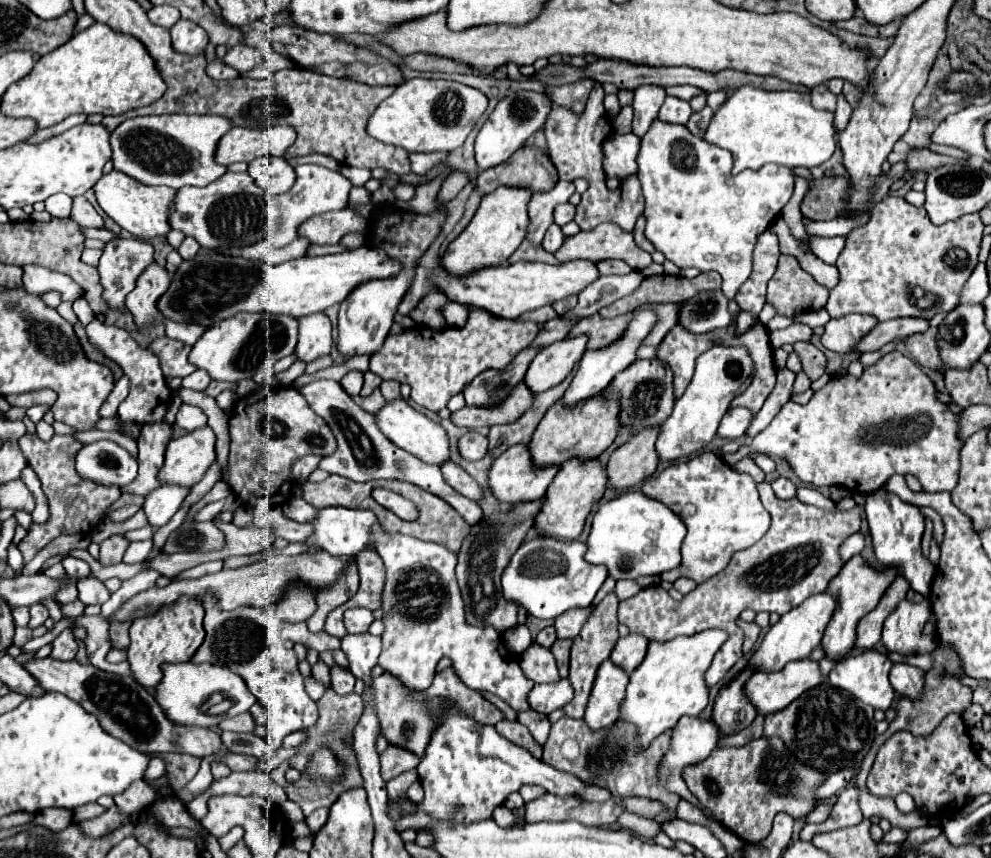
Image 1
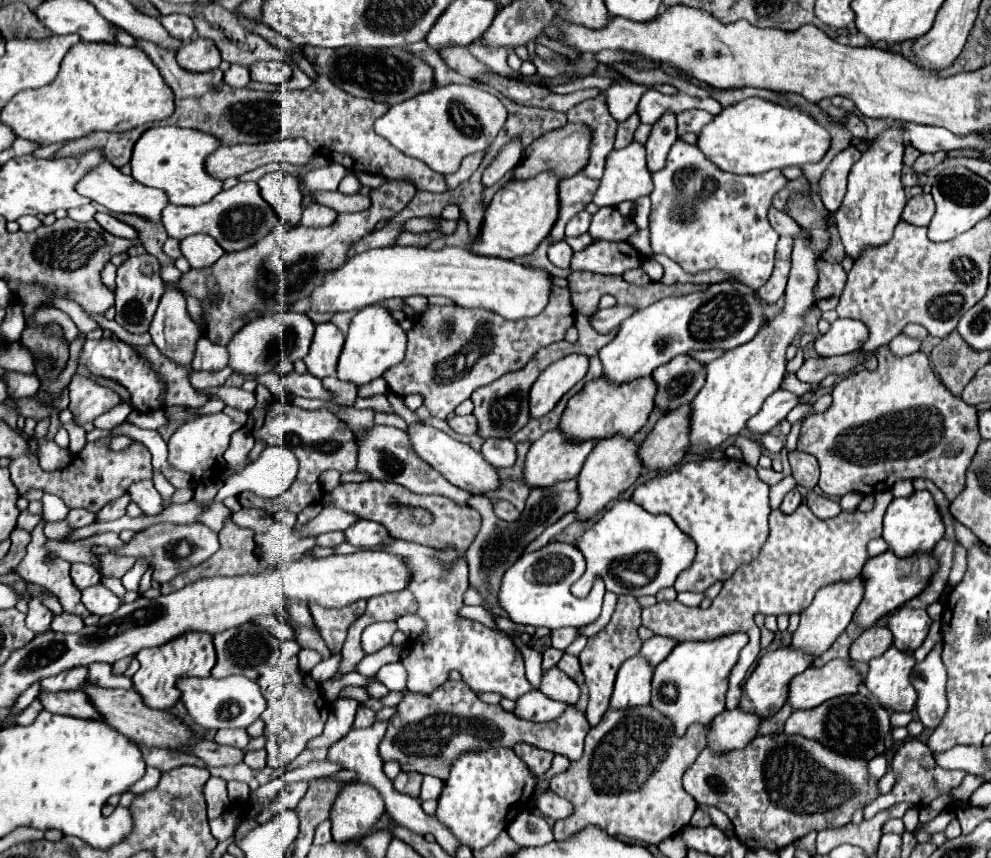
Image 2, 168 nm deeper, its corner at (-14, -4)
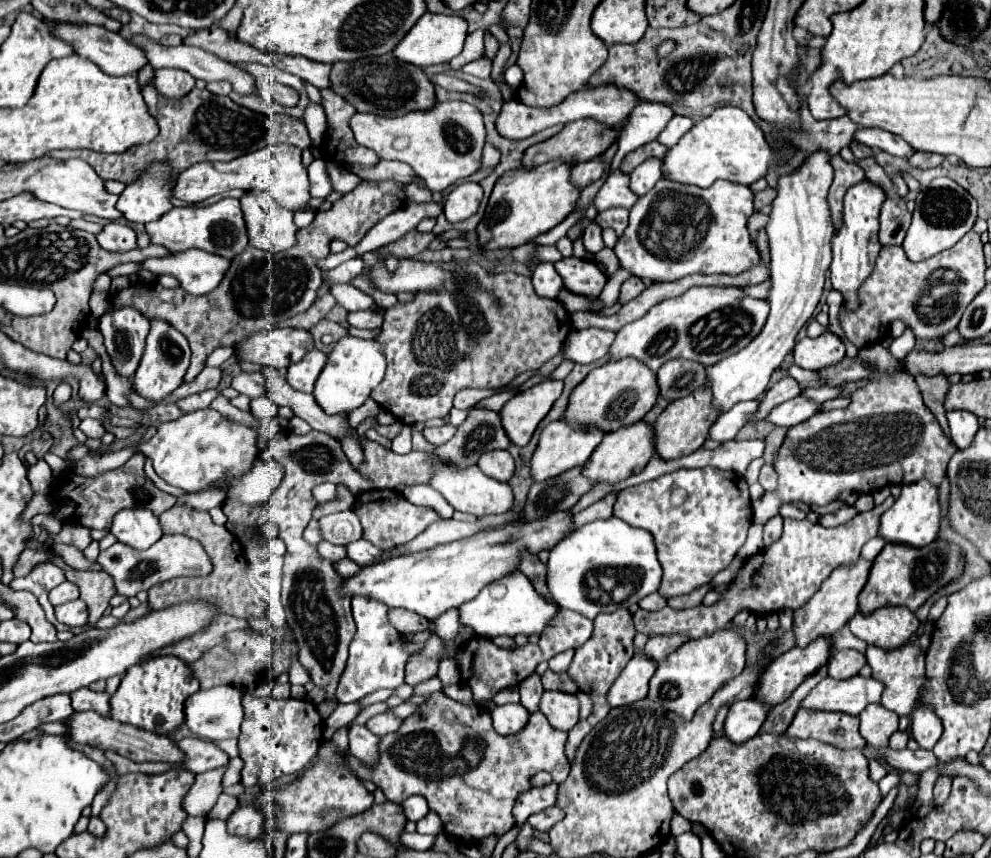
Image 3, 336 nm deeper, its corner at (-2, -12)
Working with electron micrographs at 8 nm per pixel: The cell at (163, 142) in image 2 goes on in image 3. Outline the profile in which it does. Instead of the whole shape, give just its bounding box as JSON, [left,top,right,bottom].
[116,162,174,224]

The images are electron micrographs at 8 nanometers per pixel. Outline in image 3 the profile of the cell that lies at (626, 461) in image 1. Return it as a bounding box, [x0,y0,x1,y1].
[654,382,720,458]

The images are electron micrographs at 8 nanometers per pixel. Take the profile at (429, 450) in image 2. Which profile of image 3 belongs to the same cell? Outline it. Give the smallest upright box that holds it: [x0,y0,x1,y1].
[430,462,514,518]

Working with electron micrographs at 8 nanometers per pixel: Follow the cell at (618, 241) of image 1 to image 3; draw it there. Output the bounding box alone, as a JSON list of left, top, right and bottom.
[554,258,606,298]

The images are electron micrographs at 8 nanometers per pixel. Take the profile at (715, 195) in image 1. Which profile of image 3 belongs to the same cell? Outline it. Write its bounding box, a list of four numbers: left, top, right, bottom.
[614,178,758,282]

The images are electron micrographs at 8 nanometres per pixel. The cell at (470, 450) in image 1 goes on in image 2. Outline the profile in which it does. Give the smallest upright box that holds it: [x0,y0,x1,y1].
[482,438,516,468]

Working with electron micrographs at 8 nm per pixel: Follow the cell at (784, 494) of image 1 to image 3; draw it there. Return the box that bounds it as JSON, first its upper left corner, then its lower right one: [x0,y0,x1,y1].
[764,516,782,548]

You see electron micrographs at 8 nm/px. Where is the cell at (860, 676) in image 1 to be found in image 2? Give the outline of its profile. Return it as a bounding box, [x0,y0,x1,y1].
[864,646,916,712]

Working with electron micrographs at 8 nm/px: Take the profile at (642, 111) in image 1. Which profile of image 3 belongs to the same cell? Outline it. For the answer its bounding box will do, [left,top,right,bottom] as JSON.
[630,158,662,196]

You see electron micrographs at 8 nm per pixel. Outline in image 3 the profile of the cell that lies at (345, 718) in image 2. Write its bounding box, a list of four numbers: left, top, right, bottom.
[358,689,393,707]

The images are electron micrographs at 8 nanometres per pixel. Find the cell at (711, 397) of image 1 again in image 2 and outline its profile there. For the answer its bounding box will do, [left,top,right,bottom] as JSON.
[690,192,828,454]

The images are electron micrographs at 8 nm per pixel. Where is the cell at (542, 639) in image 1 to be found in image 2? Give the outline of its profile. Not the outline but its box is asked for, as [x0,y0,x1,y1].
[542,648,562,670]

